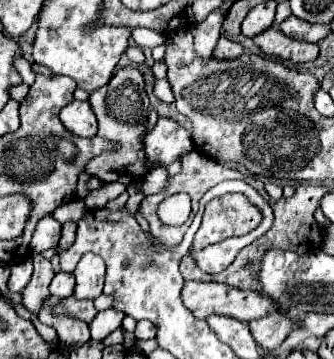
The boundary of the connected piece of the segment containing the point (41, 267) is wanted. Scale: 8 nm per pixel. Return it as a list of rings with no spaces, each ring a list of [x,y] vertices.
[[[35,258],[33,266],[35,270],[33,270],[31,282],[22,292],[22,303],[25,308],[37,315],[45,296],[49,296],[49,282],[55,272],[51,268],[51,262],[45,258]]]

